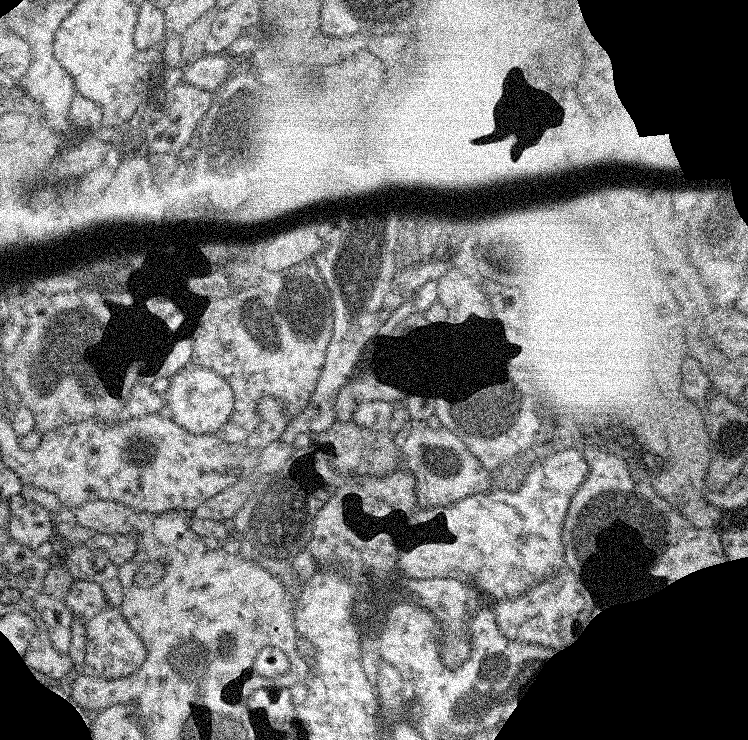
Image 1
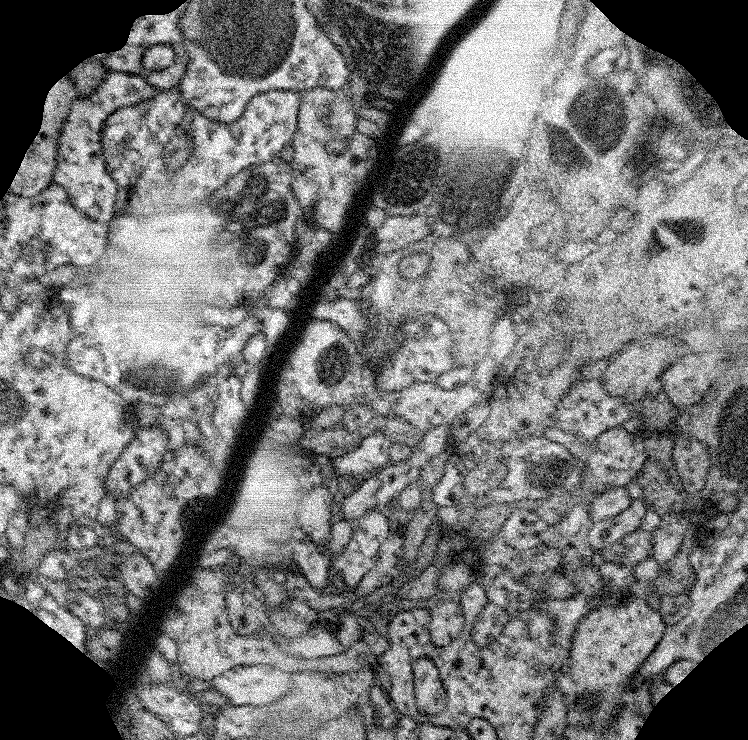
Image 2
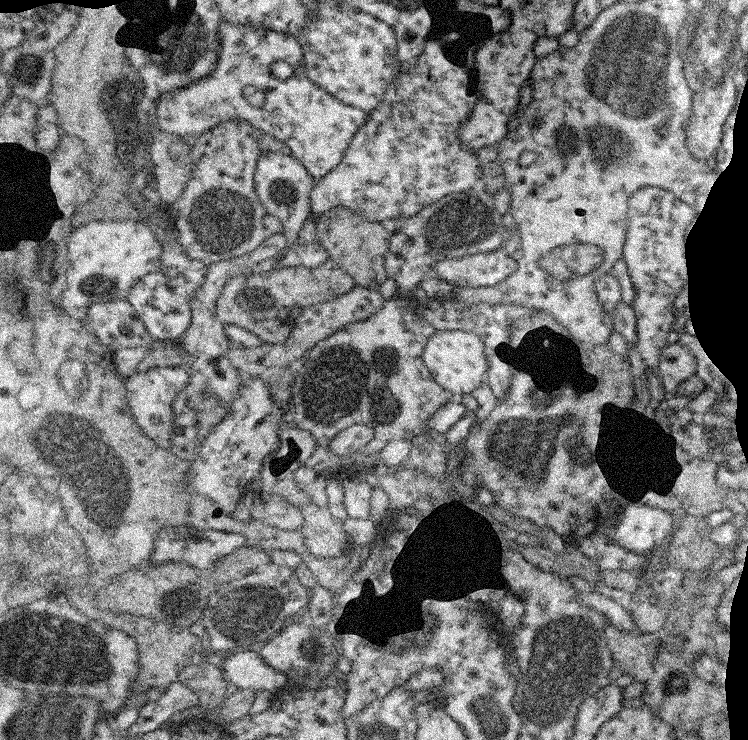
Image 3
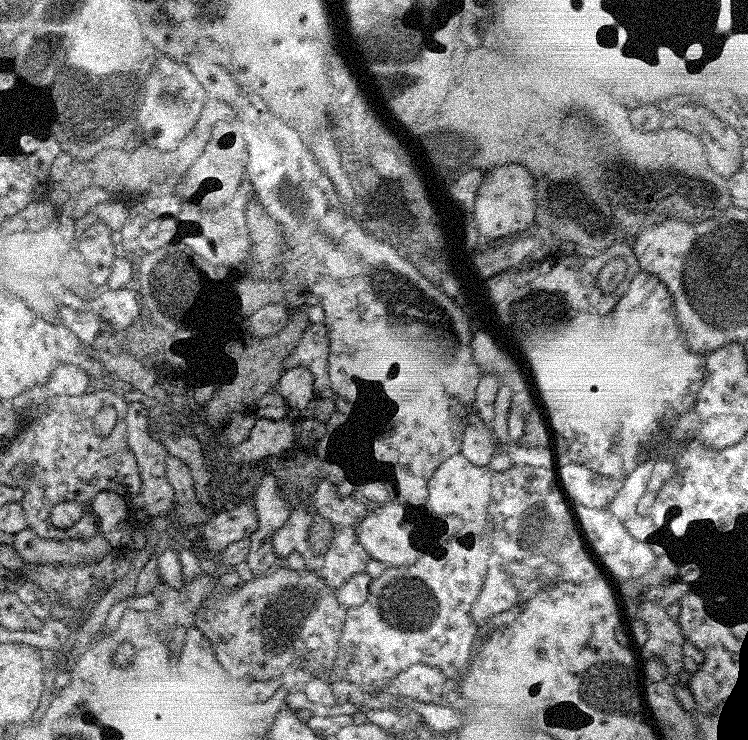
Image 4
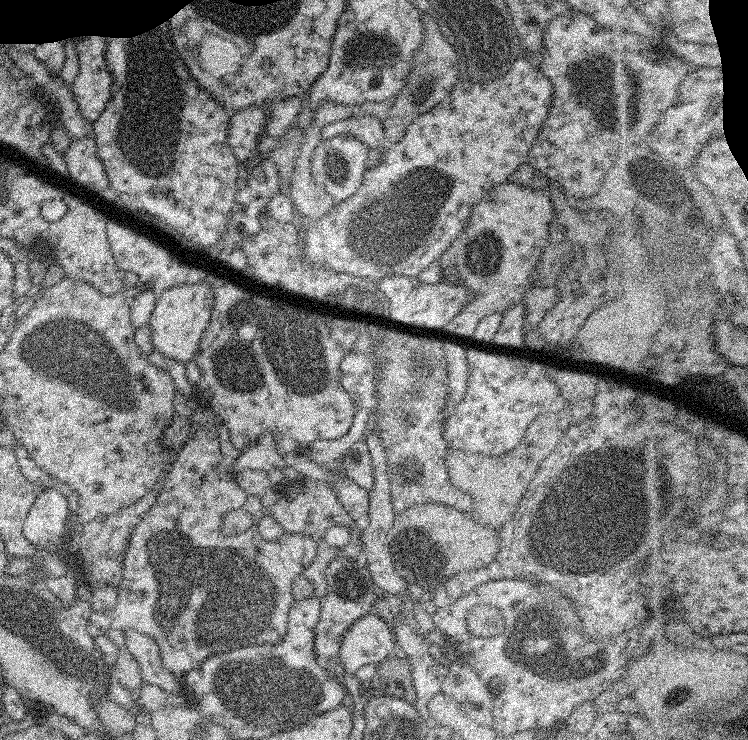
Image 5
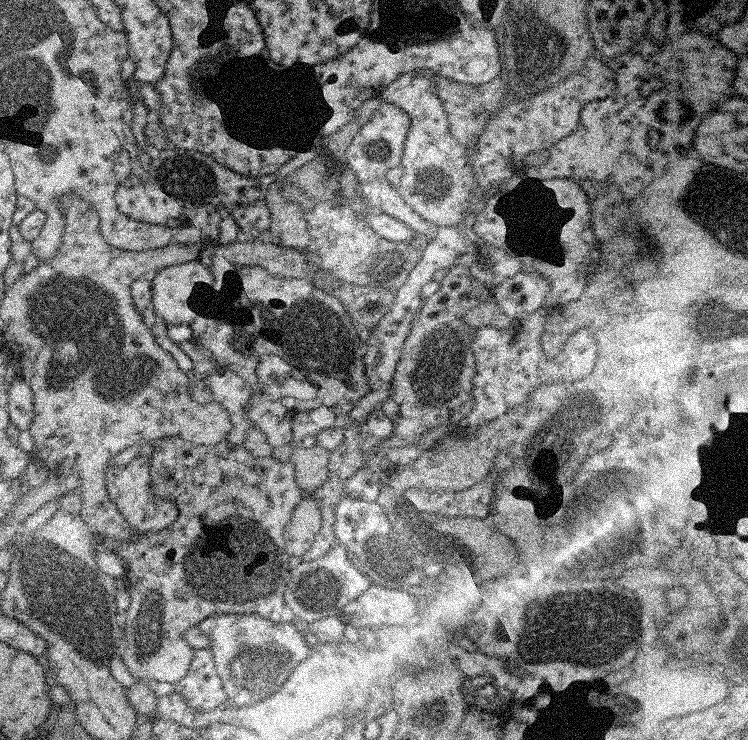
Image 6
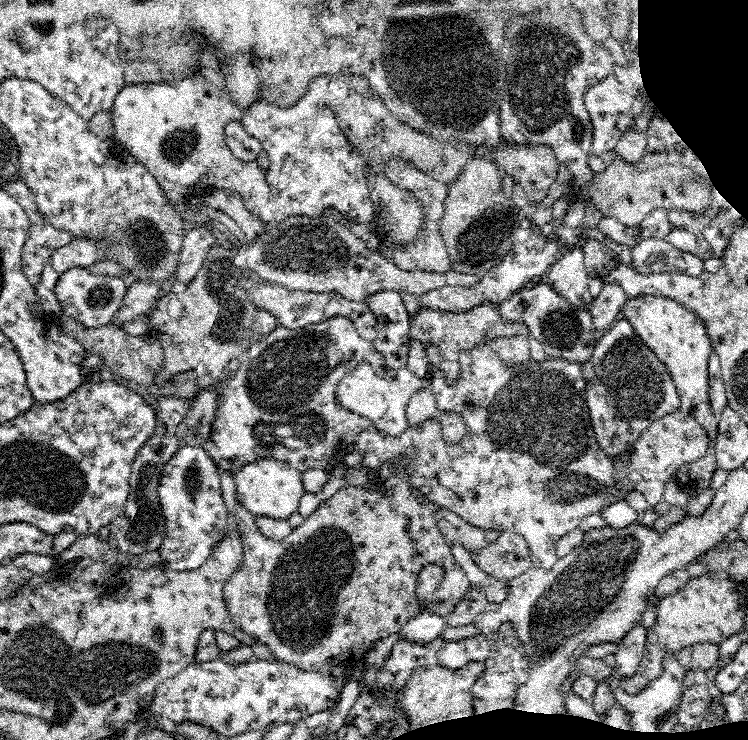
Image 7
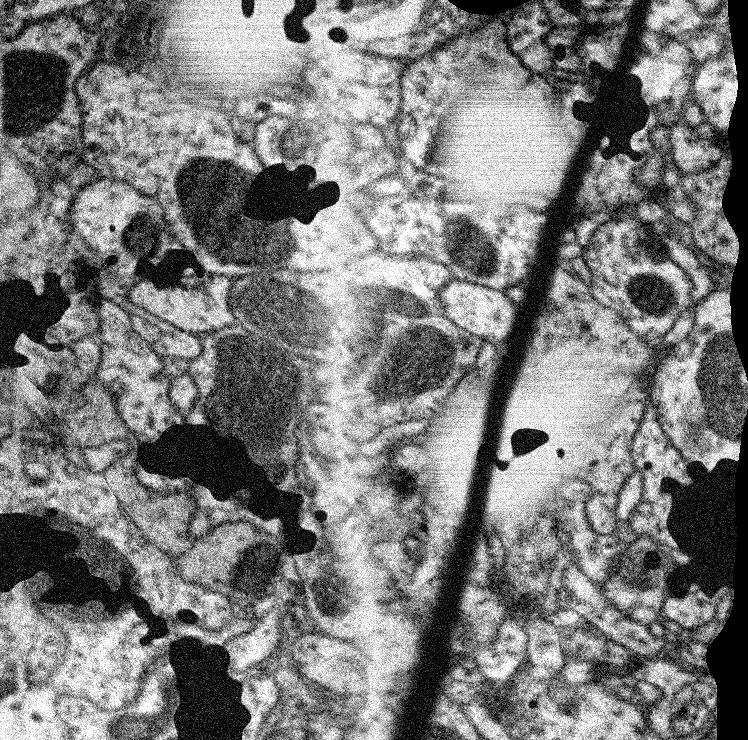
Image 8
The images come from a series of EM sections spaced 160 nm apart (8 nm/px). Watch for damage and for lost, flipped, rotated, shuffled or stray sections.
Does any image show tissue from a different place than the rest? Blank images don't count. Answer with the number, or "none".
none

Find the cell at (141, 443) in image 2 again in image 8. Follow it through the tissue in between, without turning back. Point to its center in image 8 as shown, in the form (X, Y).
(490, 244)

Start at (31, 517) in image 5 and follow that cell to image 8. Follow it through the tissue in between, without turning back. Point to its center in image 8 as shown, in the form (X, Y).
(595, 551)

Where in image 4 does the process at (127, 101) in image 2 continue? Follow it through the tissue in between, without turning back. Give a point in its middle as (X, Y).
(710, 493)

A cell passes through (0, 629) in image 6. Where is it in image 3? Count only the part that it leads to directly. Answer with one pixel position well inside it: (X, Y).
(598, 709)

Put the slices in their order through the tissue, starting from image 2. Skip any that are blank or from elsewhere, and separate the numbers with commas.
2, 4, 1, 3, 6, 7, 5, 8

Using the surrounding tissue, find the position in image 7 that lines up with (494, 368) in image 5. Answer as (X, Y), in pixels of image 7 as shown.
(302, 172)

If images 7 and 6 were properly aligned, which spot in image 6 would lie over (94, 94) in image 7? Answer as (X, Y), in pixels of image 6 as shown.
(587, 156)

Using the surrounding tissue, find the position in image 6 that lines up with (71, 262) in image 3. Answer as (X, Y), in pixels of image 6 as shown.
(581, 226)

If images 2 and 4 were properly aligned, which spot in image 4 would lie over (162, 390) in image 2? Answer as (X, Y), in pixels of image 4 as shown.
(528, 553)

